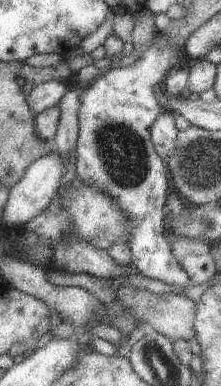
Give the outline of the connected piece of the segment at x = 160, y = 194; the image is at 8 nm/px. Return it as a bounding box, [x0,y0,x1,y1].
[73,32,190,287]

